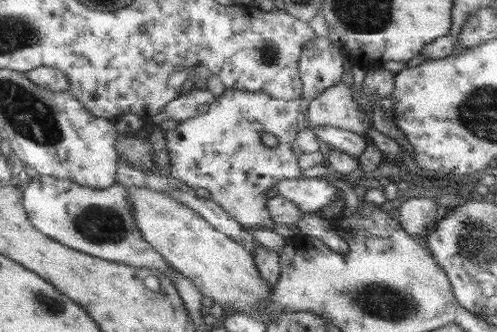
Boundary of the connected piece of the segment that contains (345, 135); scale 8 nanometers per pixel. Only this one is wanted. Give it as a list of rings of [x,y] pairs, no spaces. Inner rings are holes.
[[[317,125],[316,133],[330,147],[346,152],[353,157],[359,158],[367,151],[368,138],[355,131],[331,125]]]

